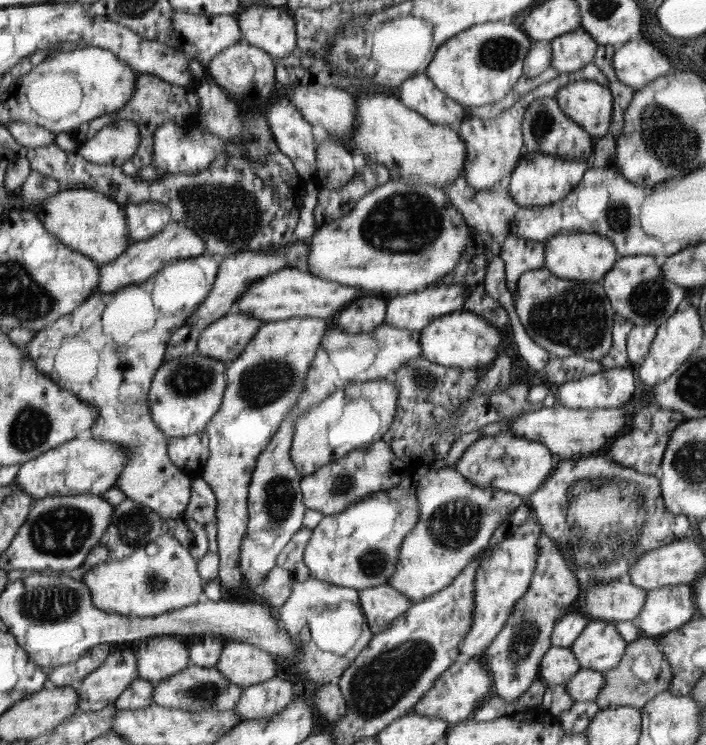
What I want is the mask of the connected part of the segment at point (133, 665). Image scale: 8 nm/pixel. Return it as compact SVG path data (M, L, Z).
M116 650L112 656L107 658L104 665L95 670L94 673L82 681L80 688L76 688L79 698L80 711L95 711L106 708L114 704L115 700L122 696L123 692L139 678L139 660L134 652L122 652Z

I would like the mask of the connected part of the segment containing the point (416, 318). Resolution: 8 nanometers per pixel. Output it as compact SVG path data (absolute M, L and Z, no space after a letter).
M442 281L437 286L428 286L421 291L399 295L387 300L384 323L420 332L434 318L466 309L470 293L472 290L468 290L467 286L446 285Z

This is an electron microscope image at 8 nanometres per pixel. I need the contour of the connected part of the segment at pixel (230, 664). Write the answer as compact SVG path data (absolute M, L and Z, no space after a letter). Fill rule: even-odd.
M225 641L215 667L243 688L270 680L277 673L279 660L256 646L241 641Z

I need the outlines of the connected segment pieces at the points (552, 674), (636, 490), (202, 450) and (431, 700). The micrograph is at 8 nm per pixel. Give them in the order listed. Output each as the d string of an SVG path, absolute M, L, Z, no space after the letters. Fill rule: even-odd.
M552 647L540 665L539 679L546 685L565 686L569 678L574 677L581 668L582 664L570 649Z
M600 453L578 460L556 459L551 476L527 497L527 504L541 524L542 532L551 535L563 547L563 554L579 576L579 586L584 591L592 584L625 581L631 566L641 554L680 540L686 536L690 526L688 517L672 514L666 508L659 475L642 474Z
M205 432L184 438L174 437L170 440L169 456L177 467L196 479L205 471L210 454L209 446L209 435Z
M461 657L435 681L432 688L420 698L410 712L426 718L442 718L452 727L462 720L468 721L482 706L484 698L490 692L492 692L492 678L488 674L486 663L476 660L476 657L469 659Z

